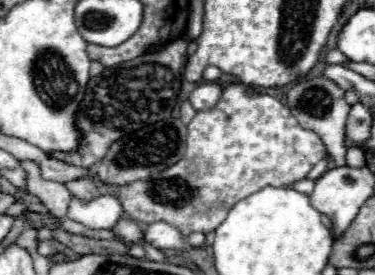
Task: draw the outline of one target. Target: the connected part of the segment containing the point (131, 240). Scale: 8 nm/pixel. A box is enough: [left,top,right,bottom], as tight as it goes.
[112,217,144,245]

